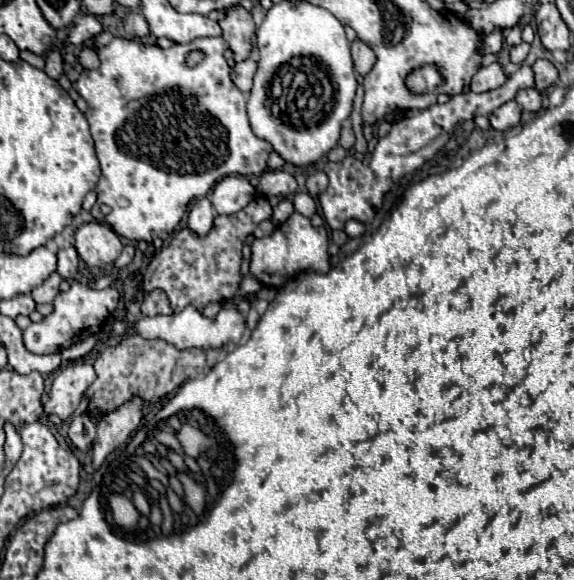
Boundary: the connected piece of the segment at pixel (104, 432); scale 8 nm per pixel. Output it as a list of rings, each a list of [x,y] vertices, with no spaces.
[[[132,399],[124,403],[122,407],[118,407],[116,411],[102,417],[102,421],[98,423],[98,437],[92,447],[92,467],[94,469],[98,469],[114,449],[118,449],[130,439],[130,435],[136,431],[142,419],[140,409],[142,409],[142,401]]]

